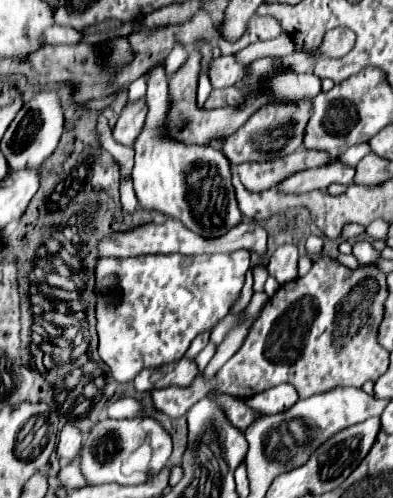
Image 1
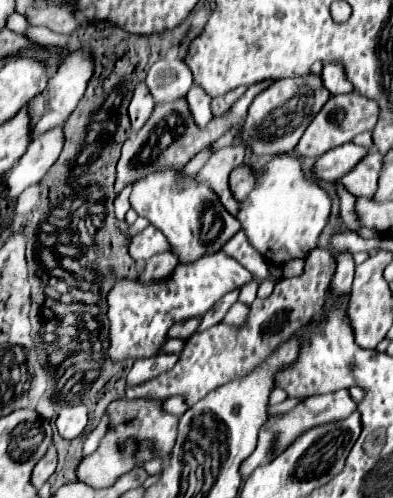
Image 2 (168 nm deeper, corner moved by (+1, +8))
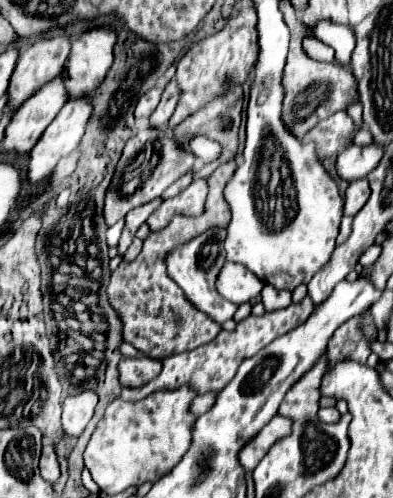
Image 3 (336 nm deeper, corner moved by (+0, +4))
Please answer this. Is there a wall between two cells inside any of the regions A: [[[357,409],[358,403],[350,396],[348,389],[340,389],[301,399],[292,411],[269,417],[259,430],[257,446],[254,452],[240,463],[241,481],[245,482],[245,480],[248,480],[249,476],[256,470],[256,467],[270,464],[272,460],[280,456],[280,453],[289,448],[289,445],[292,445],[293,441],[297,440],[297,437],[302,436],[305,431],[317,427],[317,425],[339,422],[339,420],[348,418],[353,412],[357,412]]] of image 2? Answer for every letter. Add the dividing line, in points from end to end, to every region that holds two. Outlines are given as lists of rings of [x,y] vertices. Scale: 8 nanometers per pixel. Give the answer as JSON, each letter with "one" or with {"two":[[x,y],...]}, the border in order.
{"A":"one"}

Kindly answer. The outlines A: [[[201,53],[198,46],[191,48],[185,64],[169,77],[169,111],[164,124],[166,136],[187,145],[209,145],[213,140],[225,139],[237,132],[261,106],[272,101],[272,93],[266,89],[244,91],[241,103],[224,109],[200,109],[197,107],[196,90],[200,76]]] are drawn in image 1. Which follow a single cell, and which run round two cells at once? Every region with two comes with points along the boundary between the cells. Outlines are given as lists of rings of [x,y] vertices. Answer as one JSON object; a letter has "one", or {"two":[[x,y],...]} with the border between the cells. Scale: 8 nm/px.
{"A":"one"}

